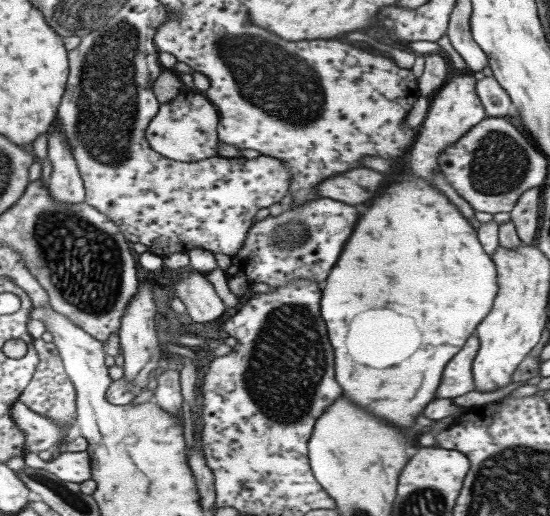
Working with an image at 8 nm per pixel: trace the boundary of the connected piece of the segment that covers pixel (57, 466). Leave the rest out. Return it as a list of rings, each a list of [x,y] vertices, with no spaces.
[[[86,450],[74,453],[61,451],[58,457],[48,461],[40,460],[37,454],[28,453],[23,456],[23,461],[31,468],[48,470],[62,481],[80,483],[91,478],[91,465]]]

